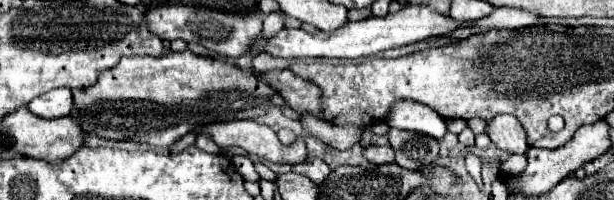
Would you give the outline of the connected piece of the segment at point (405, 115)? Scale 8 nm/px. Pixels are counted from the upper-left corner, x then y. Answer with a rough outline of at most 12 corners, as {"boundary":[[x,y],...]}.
{"boundary":[[400,99],[386,115],[390,127],[418,131],[434,139],[446,133],[434,109]]}

